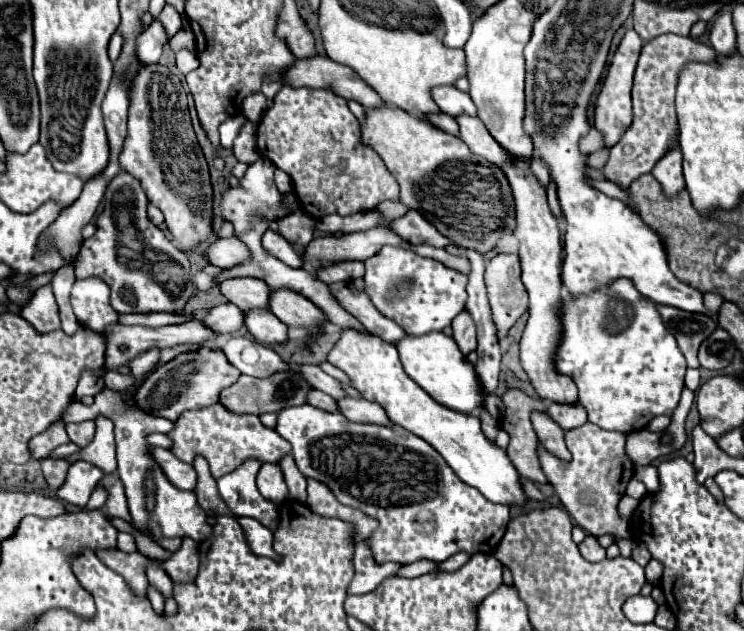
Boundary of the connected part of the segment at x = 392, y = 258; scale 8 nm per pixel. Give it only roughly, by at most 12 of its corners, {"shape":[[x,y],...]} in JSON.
{"shape":[[411,247],[365,259],[365,293],[409,335],[465,309],[467,277]]}

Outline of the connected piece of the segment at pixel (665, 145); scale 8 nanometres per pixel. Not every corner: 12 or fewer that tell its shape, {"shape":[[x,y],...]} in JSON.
{"shape":[[661,35],[643,45],[633,121],[607,179],[627,189],[677,145],[675,89],[713,47]]}

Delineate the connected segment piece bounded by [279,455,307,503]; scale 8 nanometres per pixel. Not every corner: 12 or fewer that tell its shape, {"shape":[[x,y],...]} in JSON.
{"shape":[[291,455],[279,461],[291,499],[307,501],[305,477]]}

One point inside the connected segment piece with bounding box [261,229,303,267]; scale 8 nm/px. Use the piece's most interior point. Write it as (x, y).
(273, 242)

